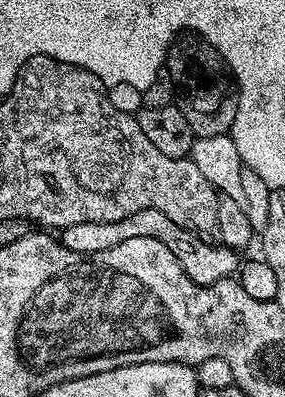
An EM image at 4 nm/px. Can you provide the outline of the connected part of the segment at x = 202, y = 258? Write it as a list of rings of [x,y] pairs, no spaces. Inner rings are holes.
[[[137,209],[137,213],[129,213],[129,217],[121,217],[121,221],[85,221],[81,225],[69,225],[62,228],[61,242],[65,249],[69,249],[76,257],[102,256],[103,252],[111,251],[113,245],[121,245],[121,241],[129,241],[129,237],[153,237],[153,241],[161,241],[165,249],[177,257],[177,261],[185,269],[185,273],[199,287],[232,278],[238,272],[241,262],[236,248],[225,247],[215,241],[194,235],[181,225],[169,221],[165,213],[157,209]]]

